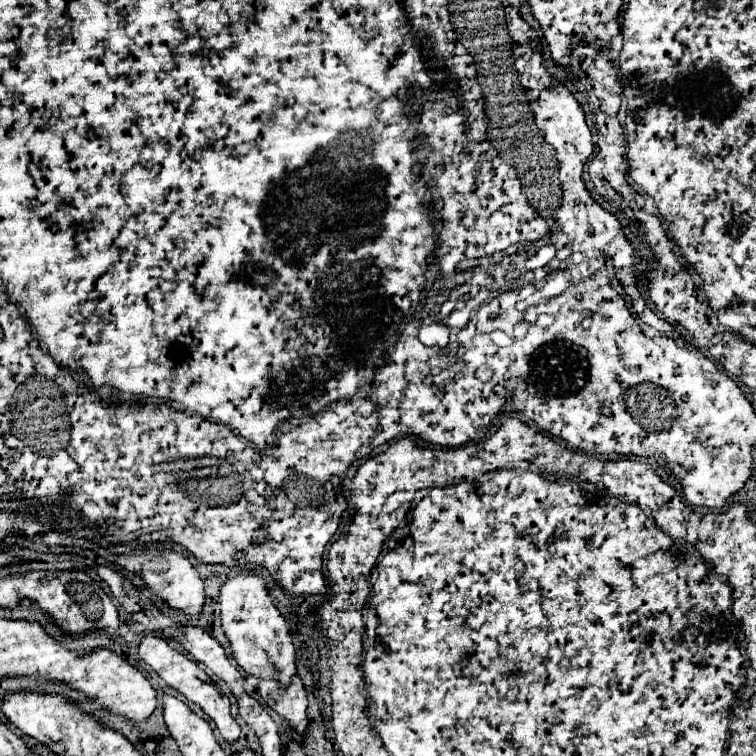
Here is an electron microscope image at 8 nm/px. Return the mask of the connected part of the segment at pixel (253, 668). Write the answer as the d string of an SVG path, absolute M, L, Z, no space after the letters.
M248 572L226 580L220 590L220 618L226 638L232 646L232 656L246 674L256 678L272 678L280 688L286 688L292 682L292 678L298 674L294 662L294 644L284 618L266 590L264 578Z

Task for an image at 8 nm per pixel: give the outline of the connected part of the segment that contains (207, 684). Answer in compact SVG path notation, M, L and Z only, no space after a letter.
M144 636L142 642L140 642L140 646L138 646L138 654L170 688L178 690L188 702L198 704L214 720L220 736L226 742L232 744L232 742L236 742L240 738L240 724L230 714L230 700L216 690L216 686L208 680L206 672L200 670L192 660L188 660L182 652L174 650L172 646L168 646L168 642L162 640L162 638L158 638L158 636Z

